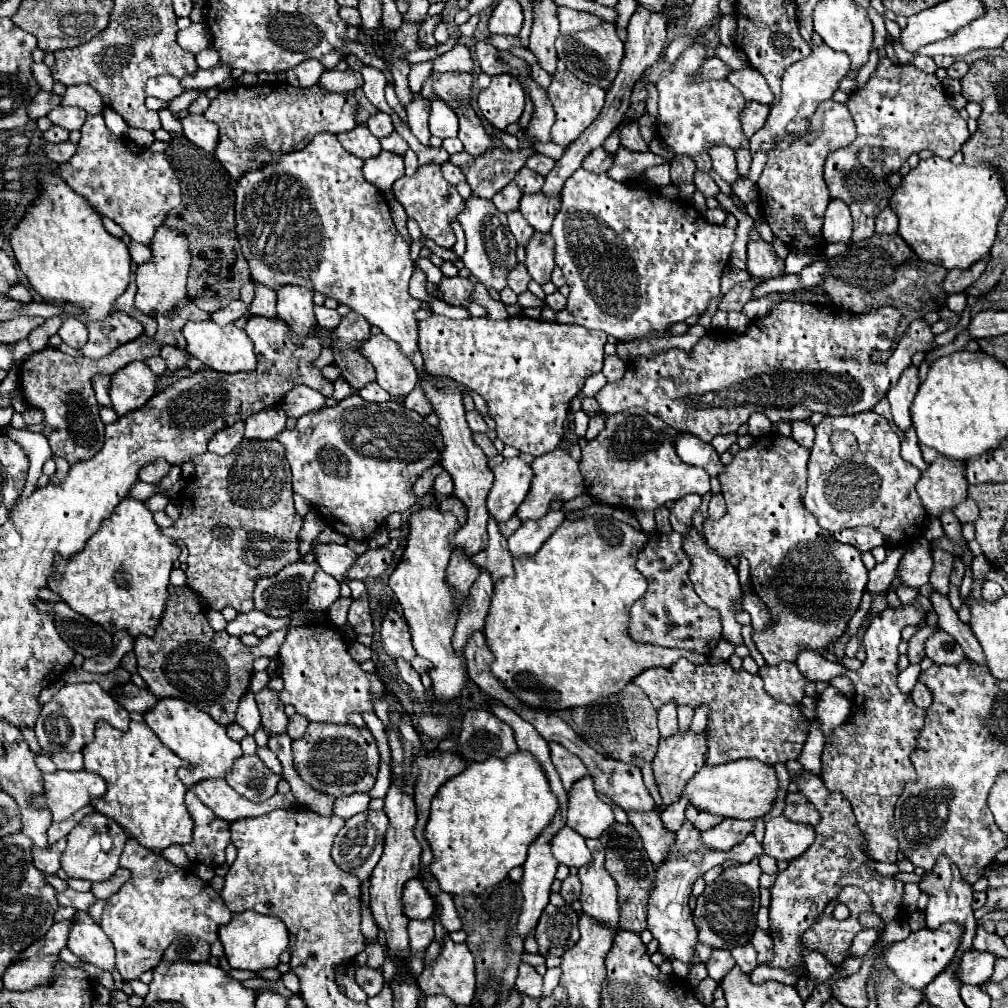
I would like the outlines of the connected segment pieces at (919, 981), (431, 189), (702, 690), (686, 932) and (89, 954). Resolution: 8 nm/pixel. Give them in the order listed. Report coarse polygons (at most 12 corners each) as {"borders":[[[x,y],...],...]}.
{"borders":[[[960,926],[922,928],[884,954],[910,988],[924,990],[960,946]],[[438,164],[394,182],[396,200],[426,238],[452,248],[450,210],[464,198]],[[680,658],[634,678],[656,710],[710,708],[706,766],[800,758],[796,704],[758,674]],[[682,822],[656,866],[648,930],[666,958],[692,966],[698,942],[688,898],[710,868],[762,856],[750,834],[728,852]],[[76,912],[68,948],[112,972],[116,952],[88,912]]]}

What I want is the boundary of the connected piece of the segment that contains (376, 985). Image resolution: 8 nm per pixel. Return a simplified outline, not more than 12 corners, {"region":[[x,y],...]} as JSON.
{"region":[[359,966],[355,980],[368,997],[384,986],[381,969]]}

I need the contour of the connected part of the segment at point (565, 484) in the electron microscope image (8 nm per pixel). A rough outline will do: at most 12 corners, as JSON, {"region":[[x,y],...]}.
{"region":[[562,448],[534,458],[532,488],[516,516],[538,520],[554,498],[584,492],[578,462]]}

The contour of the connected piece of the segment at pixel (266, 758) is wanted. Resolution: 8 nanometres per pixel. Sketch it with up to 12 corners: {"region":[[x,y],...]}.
{"region":[[268,746],[258,748],[262,762],[274,772],[282,774],[282,764]]}

